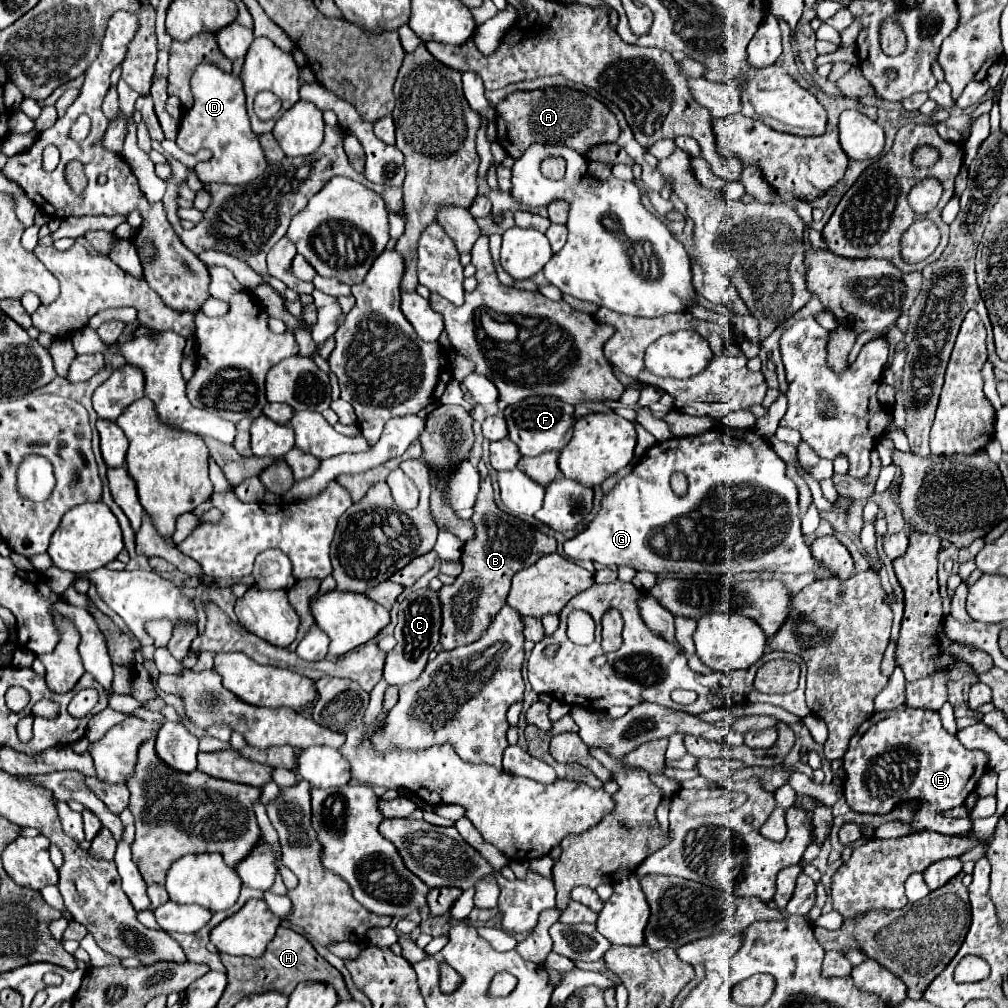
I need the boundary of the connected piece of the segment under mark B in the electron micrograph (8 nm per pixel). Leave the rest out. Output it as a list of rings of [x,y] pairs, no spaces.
[[[480,477],[480,491],[474,505],[474,537],[464,543],[462,563],[464,569],[452,585],[444,585],[438,591],[442,605],[440,643],[444,651],[452,651],[462,645],[474,643],[488,629],[498,611],[506,605],[510,579],[520,569],[534,565],[540,557],[556,551],[556,539],[540,533],[530,523],[524,523],[504,511],[500,511],[492,497],[494,489],[490,477]]]

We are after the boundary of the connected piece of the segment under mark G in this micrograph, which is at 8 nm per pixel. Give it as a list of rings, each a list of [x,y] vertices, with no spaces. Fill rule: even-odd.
[[[716,427],[716,429],[706,431],[702,435],[672,437],[668,441],[654,443],[644,453],[642,461],[634,467],[634,471],[628,473],[624,479],[620,479],[616,483],[616,487],[608,495],[604,495],[602,509],[596,515],[596,519],[586,527],[586,531],[582,531],[574,539],[566,541],[564,553],[570,559],[588,559],[588,561],[596,561],[596,563],[608,565],[608,567],[626,565],[626,567],[632,567],[636,571],[650,571],[650,573],[666,573],[666,571],[676,571],[678,573],[678,571],[682,571],[682,573],[736,575],[736,573],[742,573],[742,571],[780,571],[780,573],[814,573],[816,577],[828,577],[830,575],[828,569],[820,561],[814,559],[812,551],[808,551],[808,545],[802,539],[800,517],[798,517],[798,489],[786,477],[786,463],[774,453],[774,449],[768,445],[768,441],[758,437],[752,429],[730,429],[730,427]],[[674,471],[682,471],[690,481],[690,491],[688,491],[686,497],[678,497],[670,489],[670,475]]]

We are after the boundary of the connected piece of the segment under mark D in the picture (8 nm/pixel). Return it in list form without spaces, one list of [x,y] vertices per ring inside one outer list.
[[[198,65],[196,73],[192,75],[192,95],[194,107],[186,111],[176,143],[186,153],[198,153],[200,149],[210,149],[212,157],[204,163],[194,167],[196,175],[204,185],[218,181],[218,183],[250,183],[266,169],[264,151],[258,143],[258,137],[250,129],[250,121],[246,115],[246,97],[242,91],[242,81],[234,75],[222,73],[214,65]]]

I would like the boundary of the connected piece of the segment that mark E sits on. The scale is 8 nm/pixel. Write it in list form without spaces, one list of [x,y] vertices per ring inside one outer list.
[[[900,705],[890,711],[882,711],[866,719],[856,735],[850,741],[850,747],[844,755],[844,795],[848,805],[858,813],[890,813],[898,803],[902,801],[918,801],[920,809],[912,821],[912,831],[924,831],[934,829],[938,833],[958,833],[964,835],[972,828],[969,818],[949,818],[942,814],[944,809],[952,809],[956,805],[964,805],[964,799],[970,791],[974,791],[980,775],[984,771],[978,771],[978,763],[988,763],[986,751],[980,749],[966,749],[956,739],[956,735],[950,735],[942,723],[940,715],[934,709],[914,709]]]

